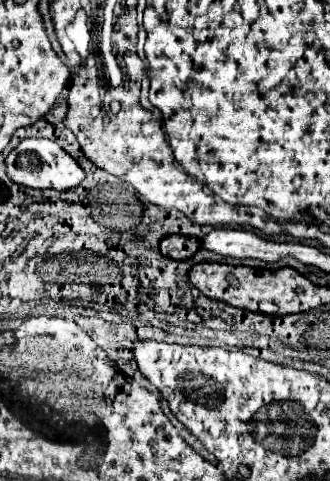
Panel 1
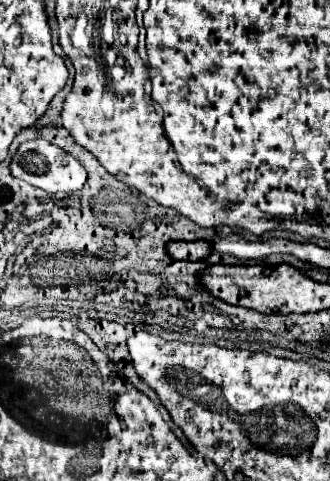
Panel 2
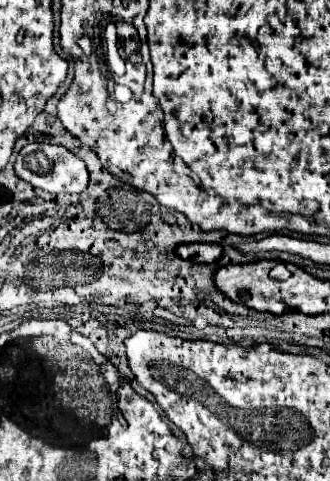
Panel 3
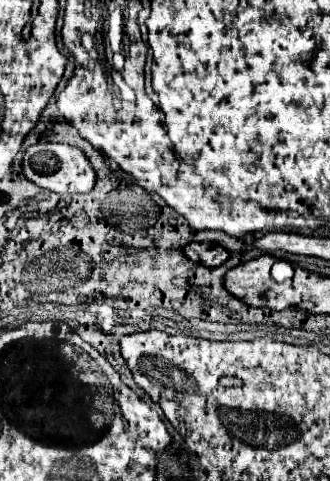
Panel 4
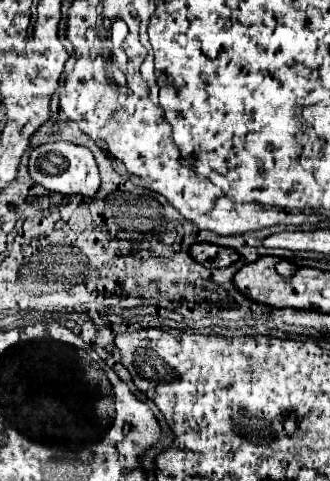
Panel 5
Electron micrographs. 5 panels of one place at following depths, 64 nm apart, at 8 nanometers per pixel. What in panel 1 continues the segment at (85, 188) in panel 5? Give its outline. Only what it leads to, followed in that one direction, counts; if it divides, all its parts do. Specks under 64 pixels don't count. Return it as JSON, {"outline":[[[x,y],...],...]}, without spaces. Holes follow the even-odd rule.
{"outline":[[[26,138],[6,156],[6,174],[12,182],[28,188],[70,190],[84,180],[84,170],[78,162],[48,138]]]}

